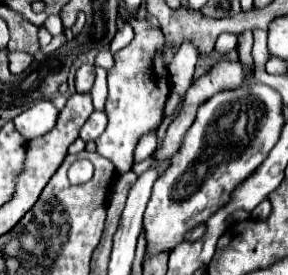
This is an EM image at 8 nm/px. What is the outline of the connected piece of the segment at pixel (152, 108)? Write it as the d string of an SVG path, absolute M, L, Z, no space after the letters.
M129 17L127 23L133 27L135 31L135 39L121 51L115 53L115 65L113 69L109 71L109 97L107 97L107 103L105 103L105 113L107 113L107 129L103 131L103 135L95 141L97 143L97 151L111 159L115 163L115 169L119 173L127 173L131 171L131 165L133 165L133 149L139 141L141 135L145 135L147 131L155 129L161 119L163 119L163 105L169 97L169 85L165 81L169 81L169 65L177 53L175 47L169 47L167 41L165 41L165 35L161 31L159 25L151 25L147 19L137 19L137 17Z

